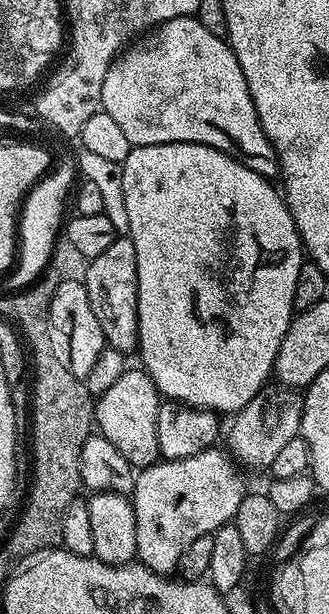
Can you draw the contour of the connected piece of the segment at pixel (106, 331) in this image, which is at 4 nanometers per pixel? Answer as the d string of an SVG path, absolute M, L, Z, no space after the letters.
M116 235L109 250L97 254L87 265L87 273L82 278L89 294L89 306L101 322L101 334L106 347L124 354L131 354L139 346L139 319L137 318L137 250L128 235Z

